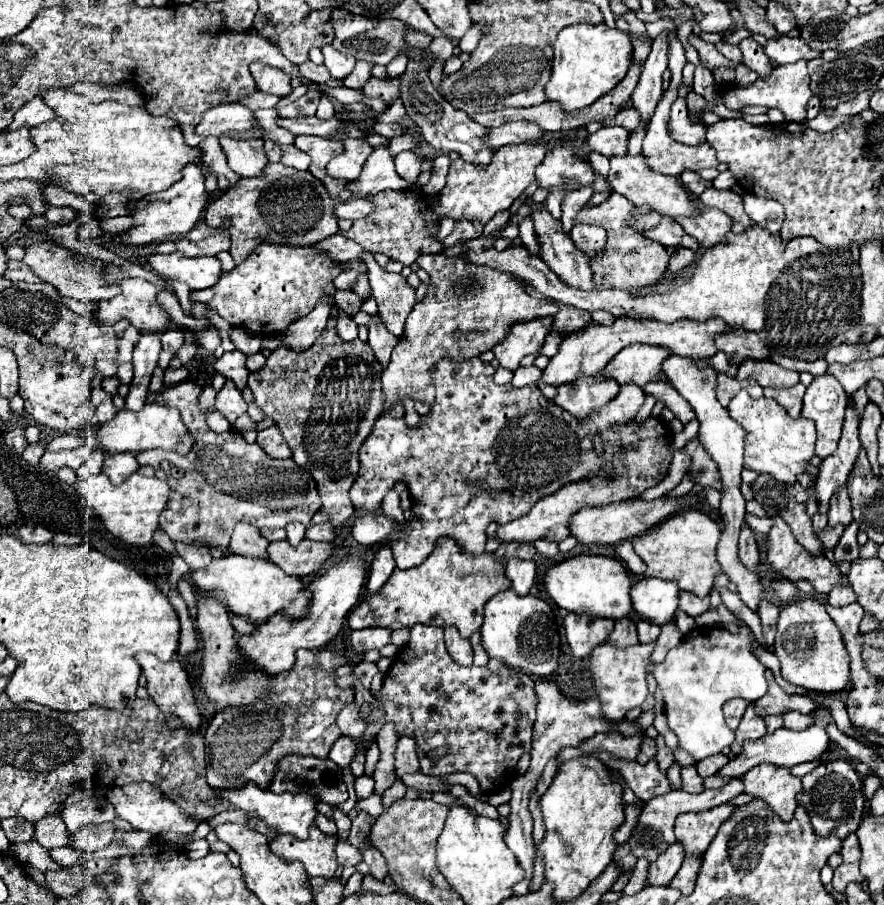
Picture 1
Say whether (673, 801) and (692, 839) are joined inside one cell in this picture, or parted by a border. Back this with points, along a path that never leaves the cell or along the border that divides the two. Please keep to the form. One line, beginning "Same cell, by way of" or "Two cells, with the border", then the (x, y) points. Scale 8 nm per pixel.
Two cells, with the border (677, 839), (674, 826), (678, 816), (686, 812), (710, 810), (714, 806), (731, 803)

